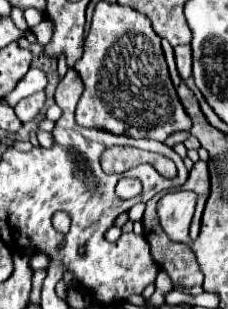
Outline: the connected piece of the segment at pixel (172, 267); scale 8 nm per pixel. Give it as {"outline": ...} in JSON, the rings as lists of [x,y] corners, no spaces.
{"outline":[[[162,192],[151,198],[151,201],[147,201],[143,213],[144,236],[151,245],[151,255],[157,261],[157,265],[171,277],[175,289],[203,285],[203,271],[191,247],[171,241],[159,225],[157,203],[161,197]]]}

